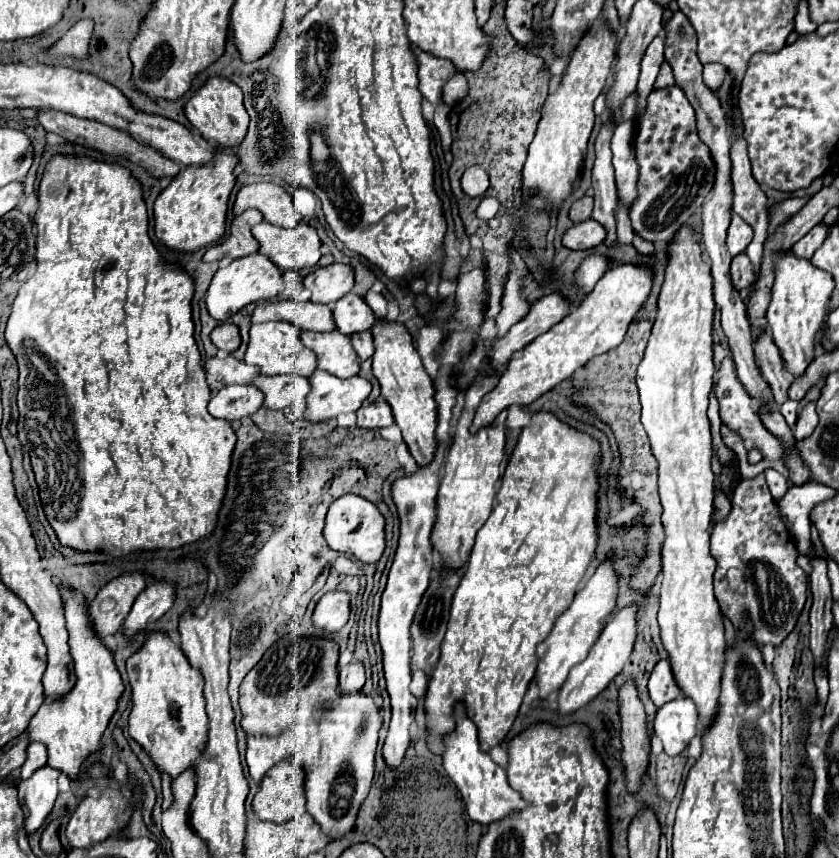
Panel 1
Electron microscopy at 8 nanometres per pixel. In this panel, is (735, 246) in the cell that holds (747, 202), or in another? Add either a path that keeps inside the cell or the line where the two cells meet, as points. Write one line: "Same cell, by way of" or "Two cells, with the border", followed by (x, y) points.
Two cells, with the border (732, 212), (735, 212), (742, 220), (745, 220), (752, 227), (754, 233), (752, 241), (745, 252)

